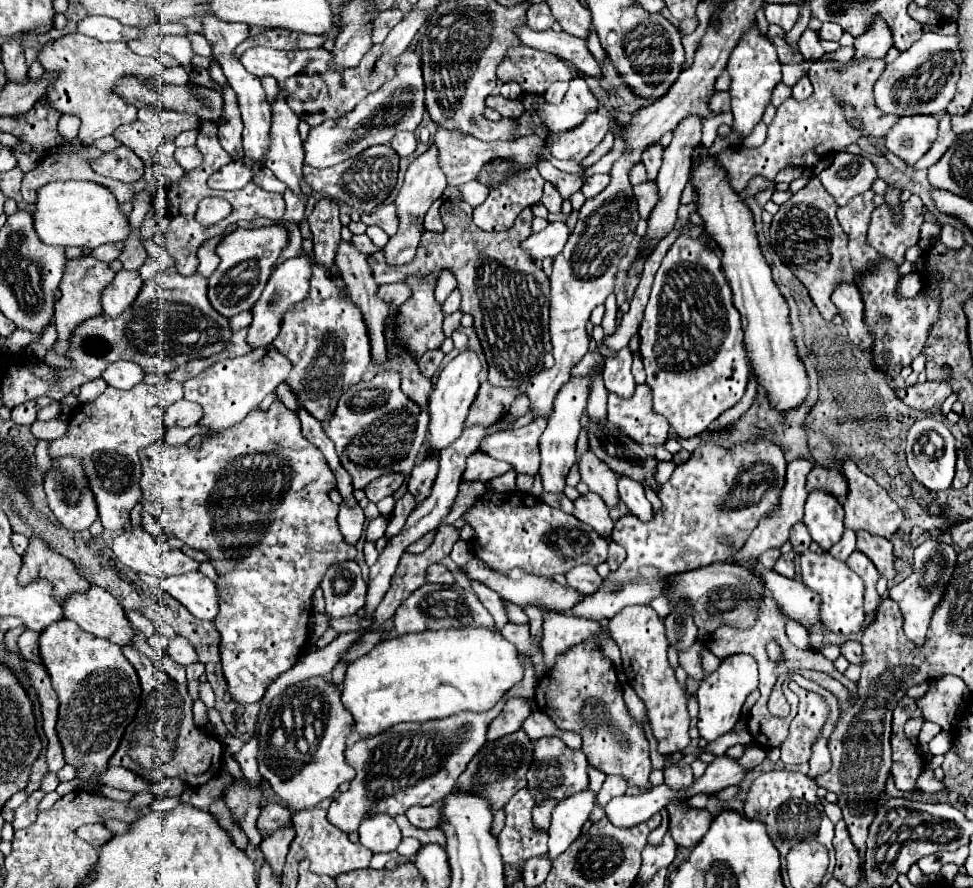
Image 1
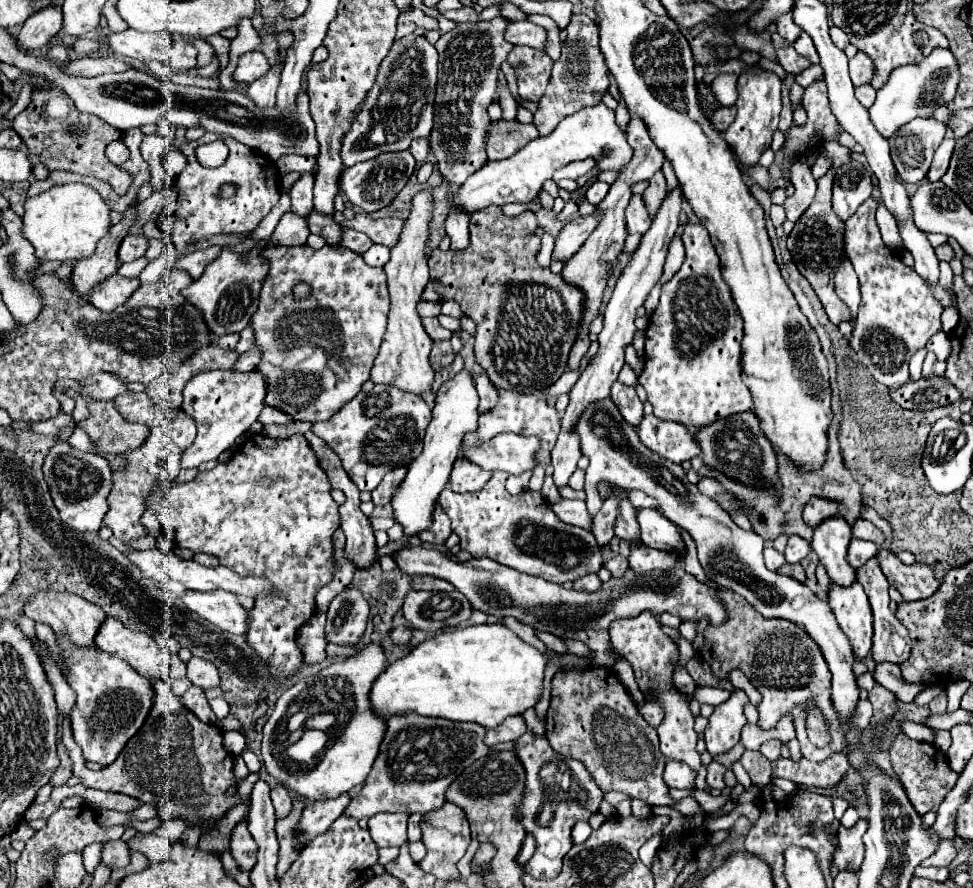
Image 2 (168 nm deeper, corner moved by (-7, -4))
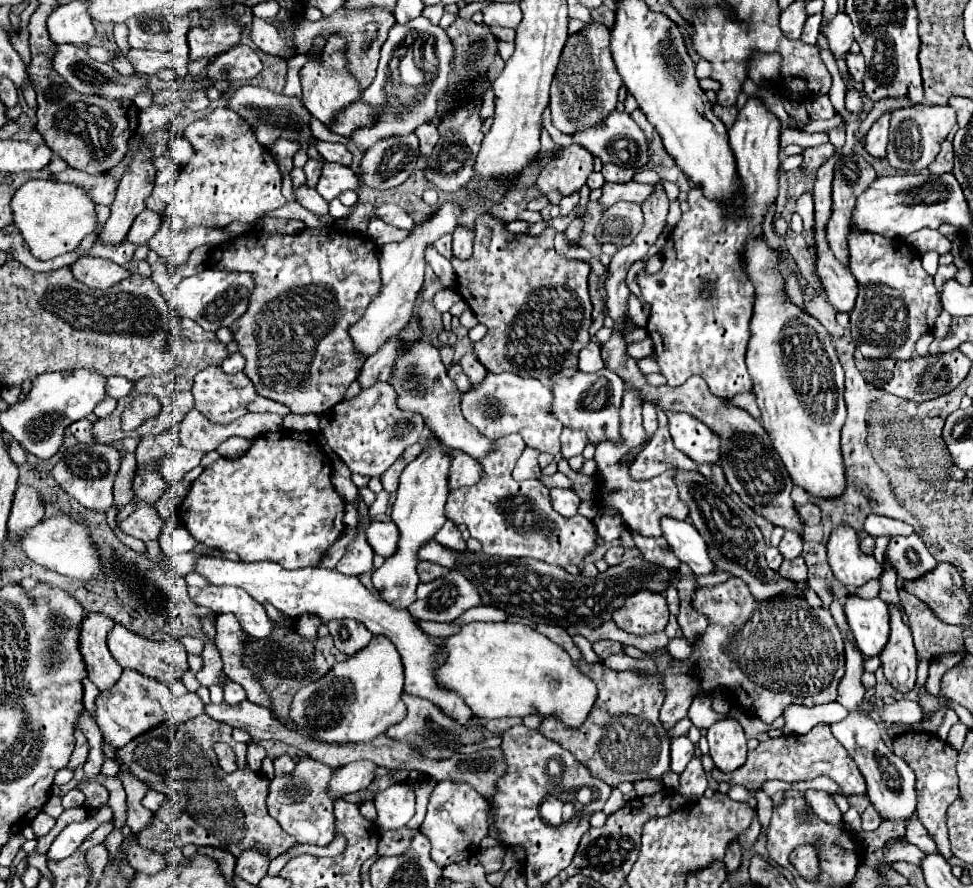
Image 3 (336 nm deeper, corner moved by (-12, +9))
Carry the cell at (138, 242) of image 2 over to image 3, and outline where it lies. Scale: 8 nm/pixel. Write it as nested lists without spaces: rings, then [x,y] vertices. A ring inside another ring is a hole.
[[[145,209],[133,221],[131,231],[127,233],[127,241],[133,245],[147,245],[149,239],[159,231],[159,227],[161,227],[161,215]]]

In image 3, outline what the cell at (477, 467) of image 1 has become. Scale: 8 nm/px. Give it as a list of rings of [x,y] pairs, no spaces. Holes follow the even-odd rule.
[[[453,451],[453,463],[449,471],[449,489],[475,485],[481,479],[481,463],[465,457],[465,453]]]

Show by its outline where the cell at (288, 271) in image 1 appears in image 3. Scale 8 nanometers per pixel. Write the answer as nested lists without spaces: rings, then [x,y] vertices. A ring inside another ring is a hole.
[[[233,353],[221,363],[221,369],[225,373],[239,373],[243,371],[243,365],[245,365],[245,357],[241,357],[241,353]]]

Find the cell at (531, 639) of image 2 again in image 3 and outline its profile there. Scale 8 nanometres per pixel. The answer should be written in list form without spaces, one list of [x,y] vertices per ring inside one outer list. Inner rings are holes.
[[[537,625],[535,629],[537,629],[539,633],[543,633],[545,637],[549,637],[553,643],[561,645],[561,647],[571,655],[573,661],[579,661],[579,649],[573,645],[573,641],[571,641],[571,637],[565,633],[565,629],[555,627],[555,625]]]

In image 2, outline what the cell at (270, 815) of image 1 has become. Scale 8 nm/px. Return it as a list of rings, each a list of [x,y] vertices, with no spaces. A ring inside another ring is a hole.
[[[278,784],[276,788],[270,790],[270,796],[272,796],[272,804],[276,808],[276,816],[278,818],[284,818],[288,816],[288,812],[292,810],[292,798],[290,798],[290,792],[286,786]]]

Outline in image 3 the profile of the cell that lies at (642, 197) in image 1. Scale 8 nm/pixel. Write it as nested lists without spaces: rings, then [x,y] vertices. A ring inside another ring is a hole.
[[[617,203],[603,211],[601,223],[595,229],[595,237],[601,243],[617,243],[629,245],[643,227],[643,213],[641,205],[633,203]]]

